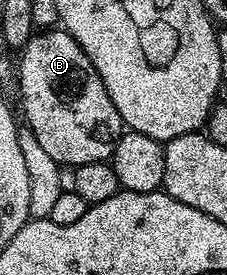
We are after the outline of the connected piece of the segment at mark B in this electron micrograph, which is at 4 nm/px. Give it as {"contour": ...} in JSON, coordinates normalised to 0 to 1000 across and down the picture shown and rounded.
{"contour":[[[264,98],[150,116],[106,178],[88,182],[84,240],[84,364],[93,360],[93,396],[110,407],[106,451],[154,491],[154,505],[172,505],[172,520],[207,545],[207,564],[225,564],[225,578],[242,578],[273,607],[480,585],[537,491],[542,444],[524,404],[507,404],[507,375],[489,375],[489,345],[471,345],[471,316],[454,316],[436,258],[419,258],[401,215],[383,215],[366,171],[330,156],[317,127]]]}

